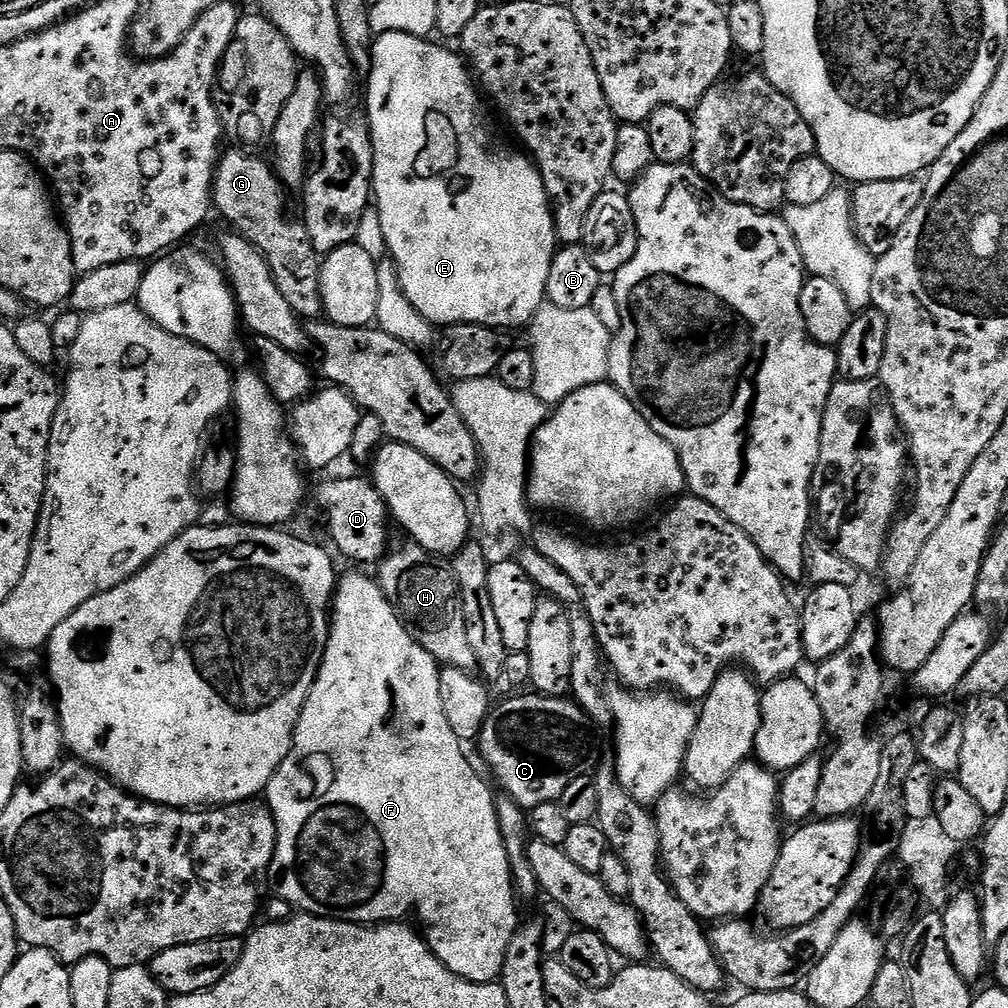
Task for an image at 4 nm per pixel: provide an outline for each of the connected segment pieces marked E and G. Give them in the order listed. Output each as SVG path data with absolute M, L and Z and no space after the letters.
M386 32L377 35L372 46L372 72L366 78L366 115L368 126L372 129L374 150L374 206L382 218L382 234L386 234L388 256L396 264L400 289L404 291L406 298L410 298L410 306L414 306L414 310L418 310L418 314L422 314L422 318L426 318L433 326L485 324L487 328L505 330L504 328L520 328L523 324L524 327L531 325L534 314L546 302L546 278L550 278L550 266L558 251L556 223L552 217L552 206L546 194L546 186L542 182L540 171L523 151L515 152L510 145L500 141L500 136L496 133L487 110L484 109L485 101L474 83L473 73L463 55L455 51L452 53L450 49L431 42L431 39L412 36L410 33Z
M225 151L216 166L216 178L212 181L212 202L215 211L229 220L239 235L261 252L278 282L278 290L296 315L305 321L319 321L324 312L320 293L321 257L310 246L310 234L299 219L288 216L286 189L271 163L247 156L244 152Z

